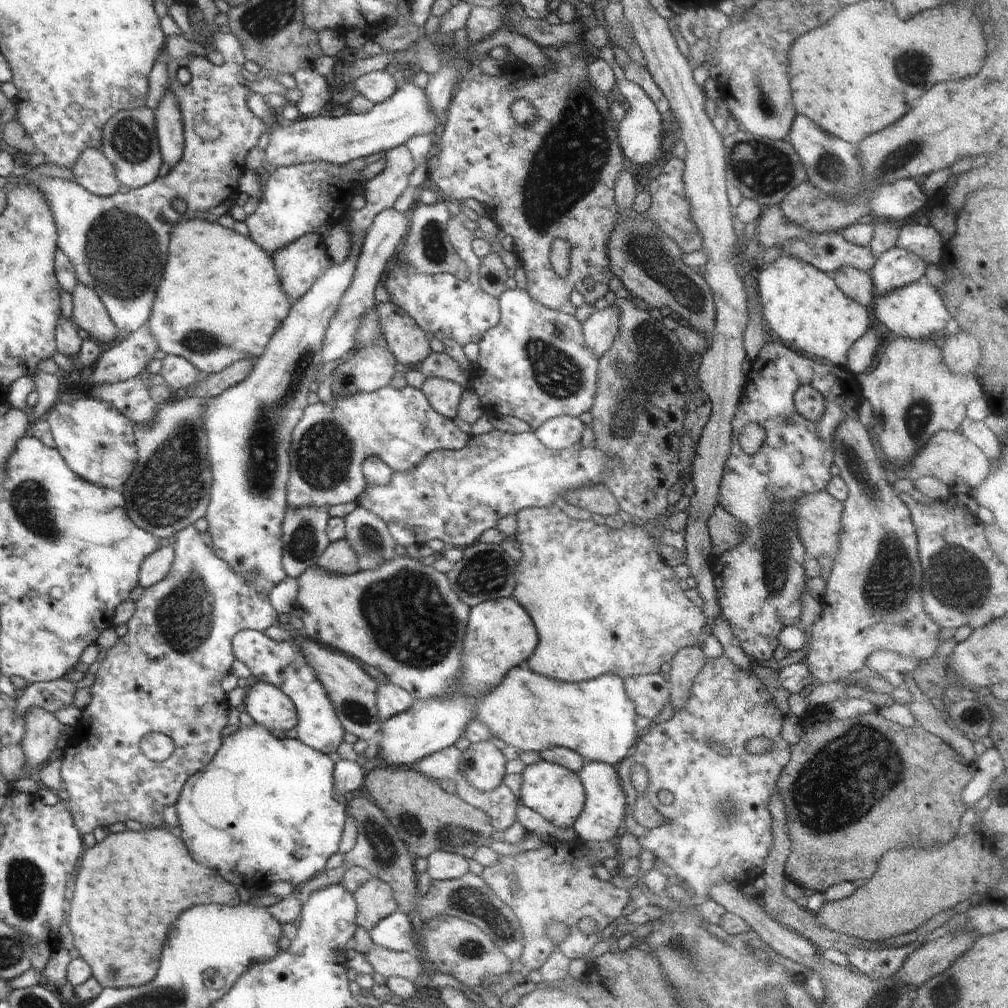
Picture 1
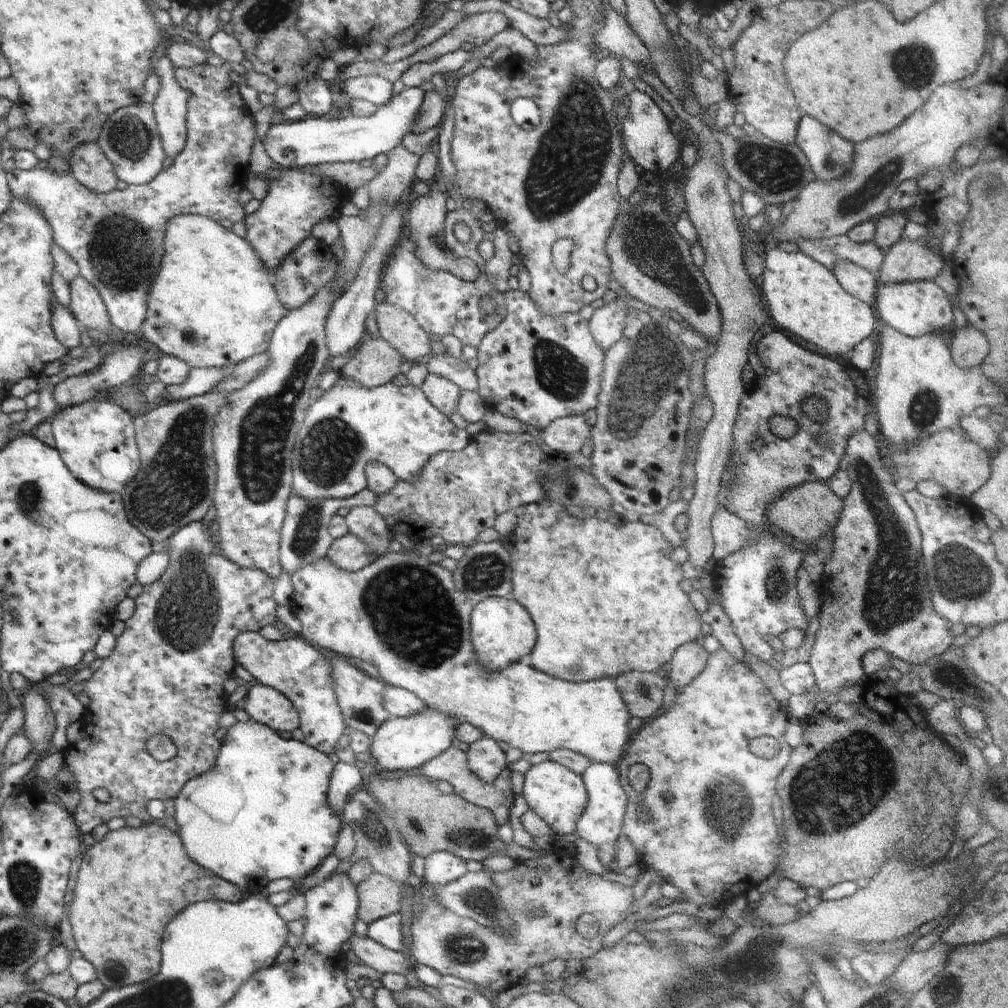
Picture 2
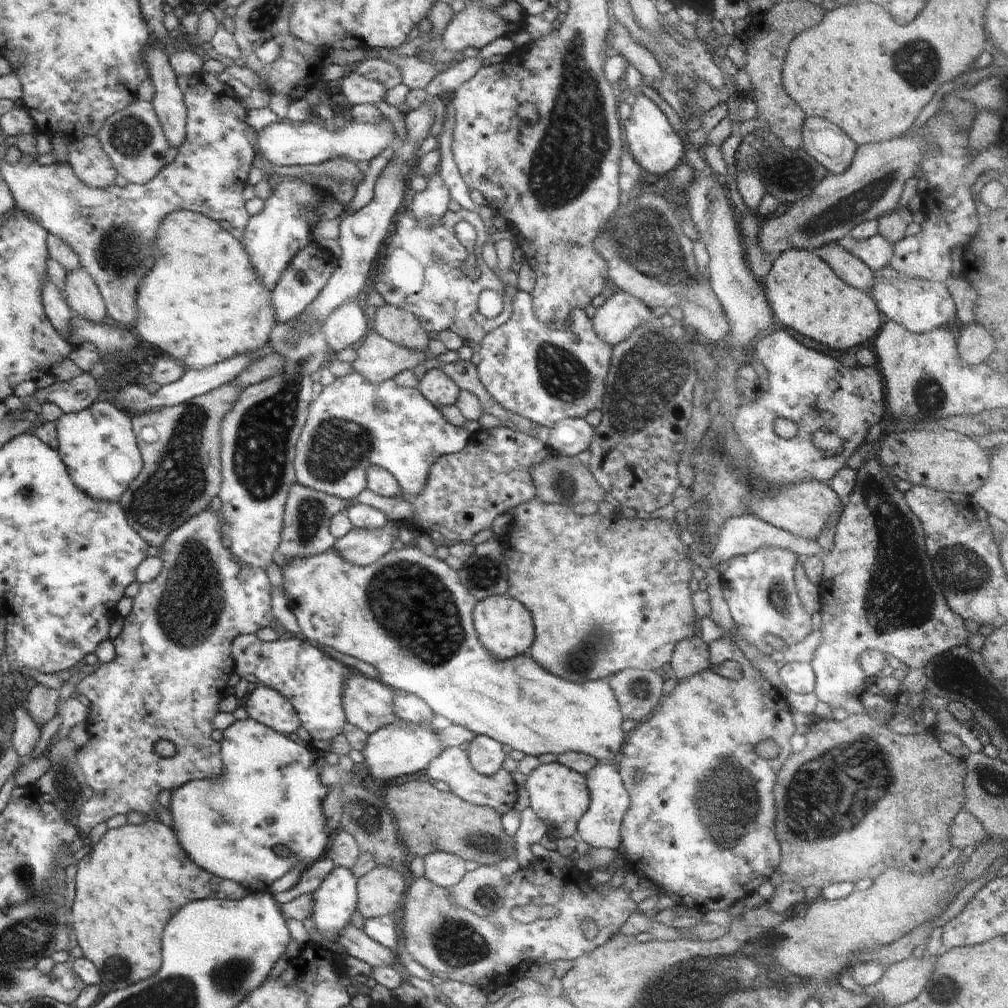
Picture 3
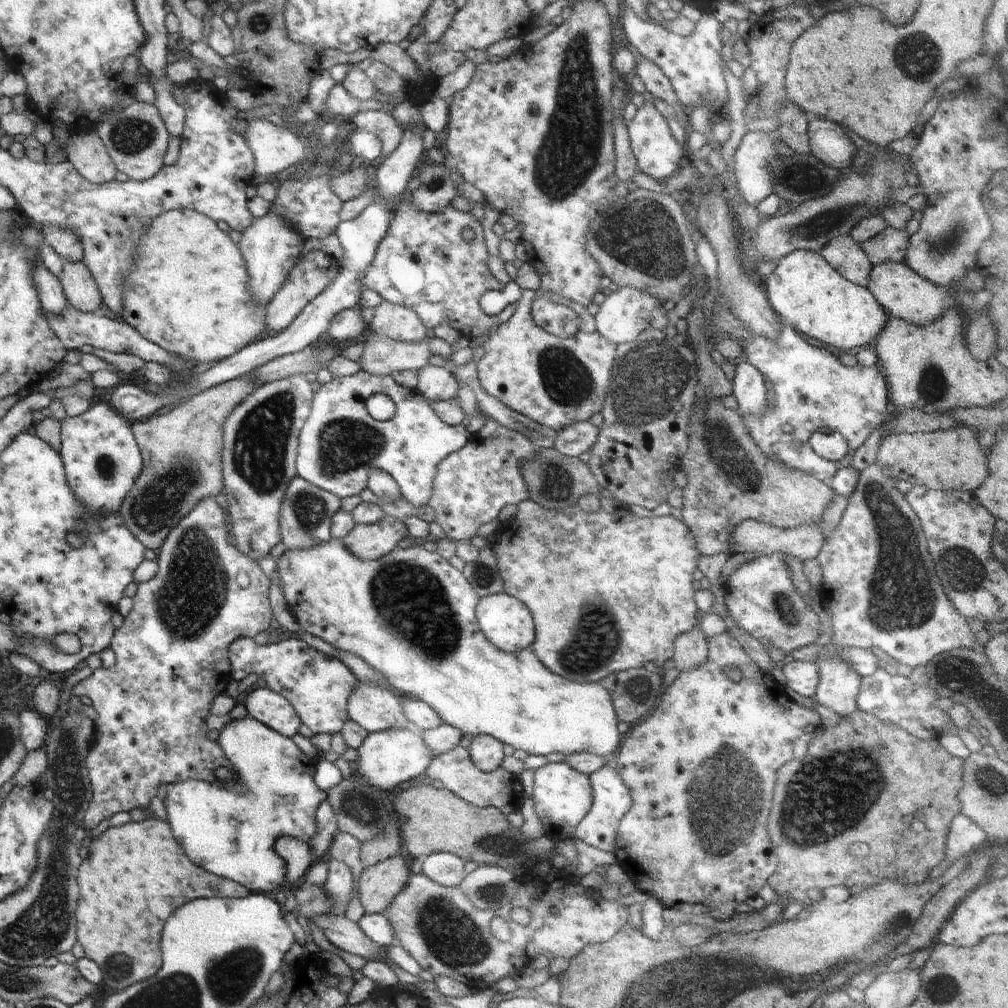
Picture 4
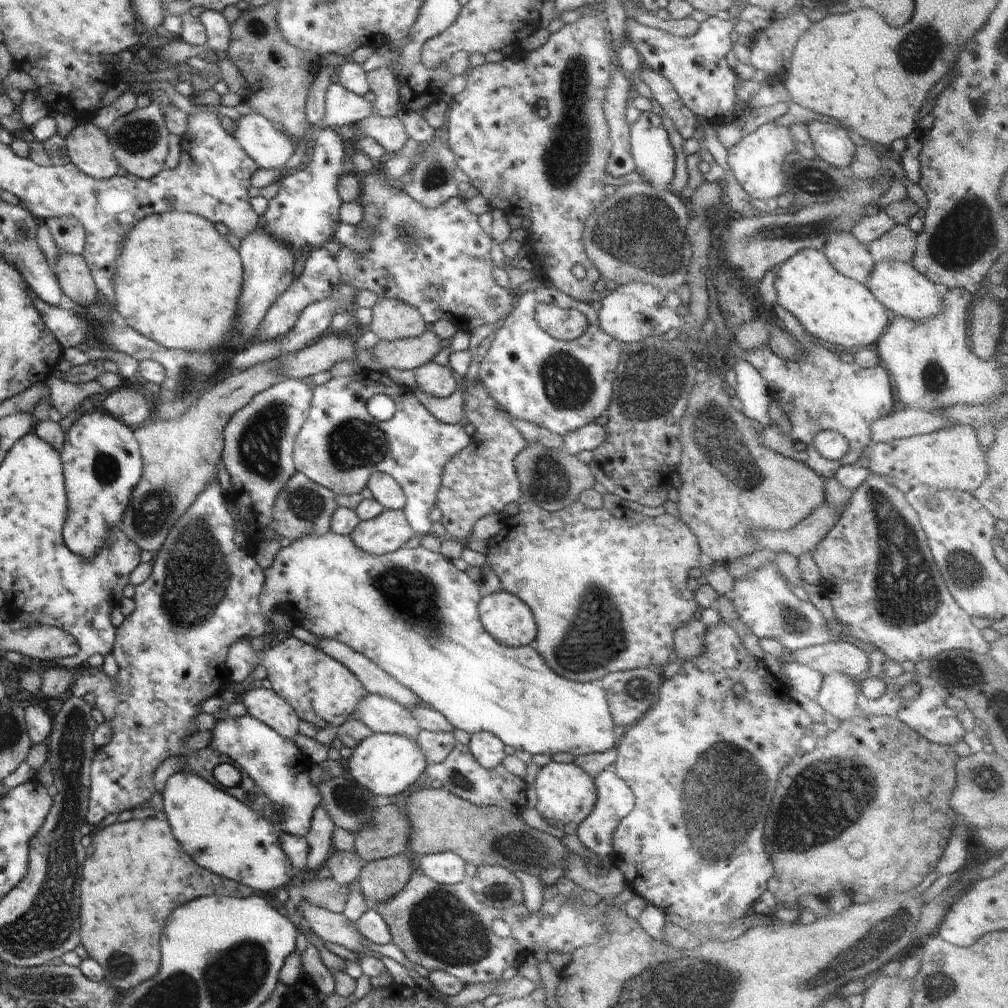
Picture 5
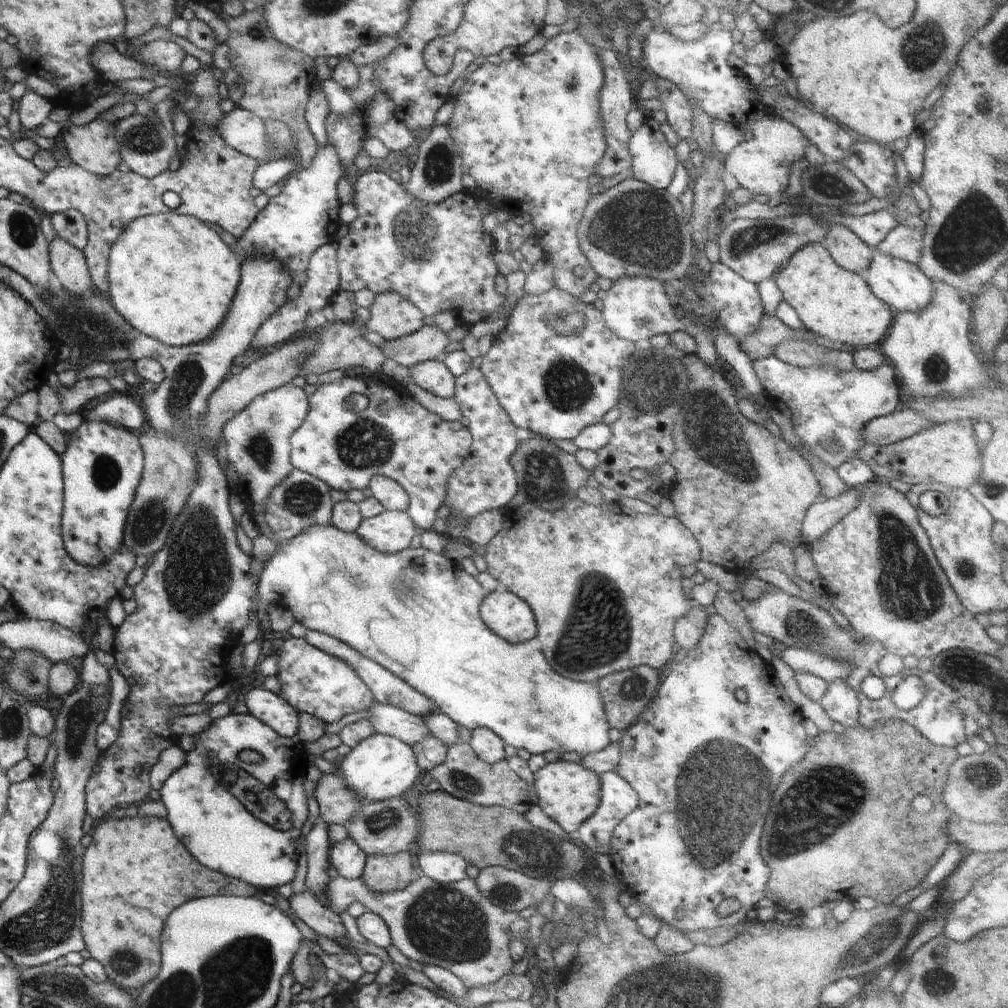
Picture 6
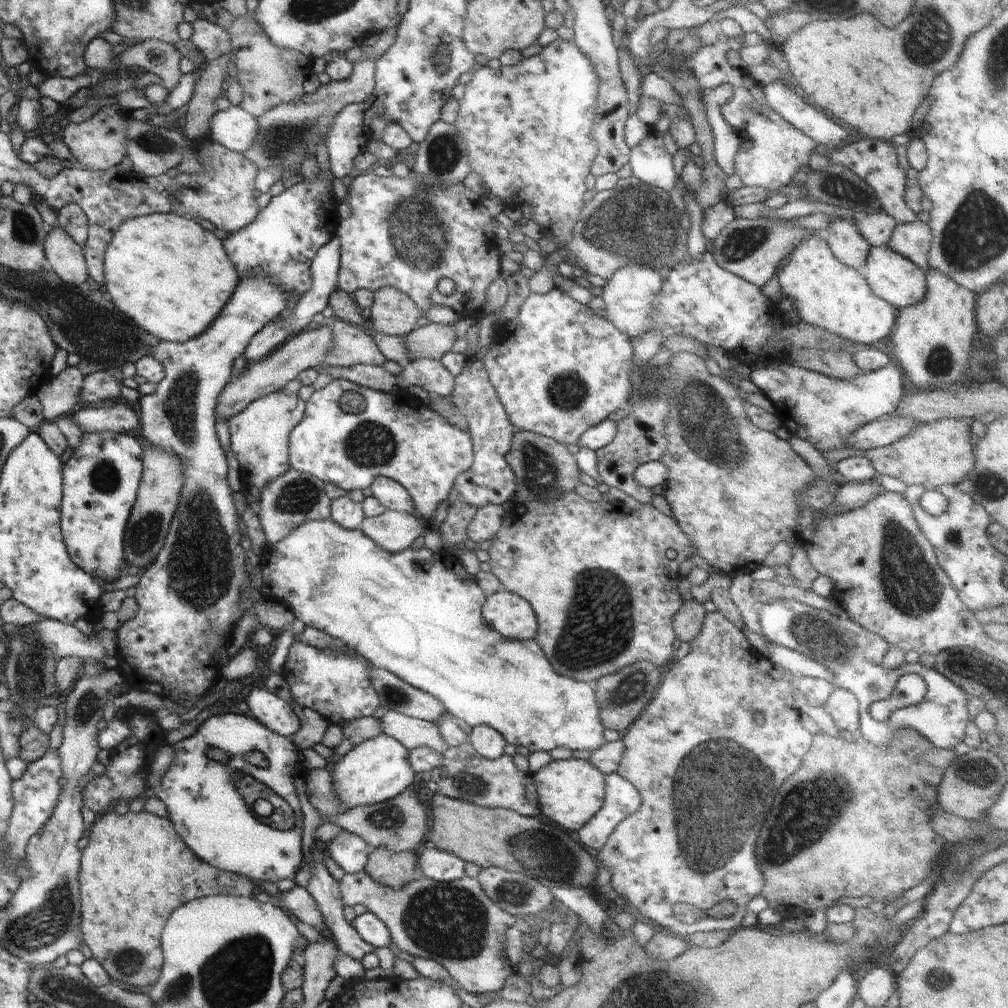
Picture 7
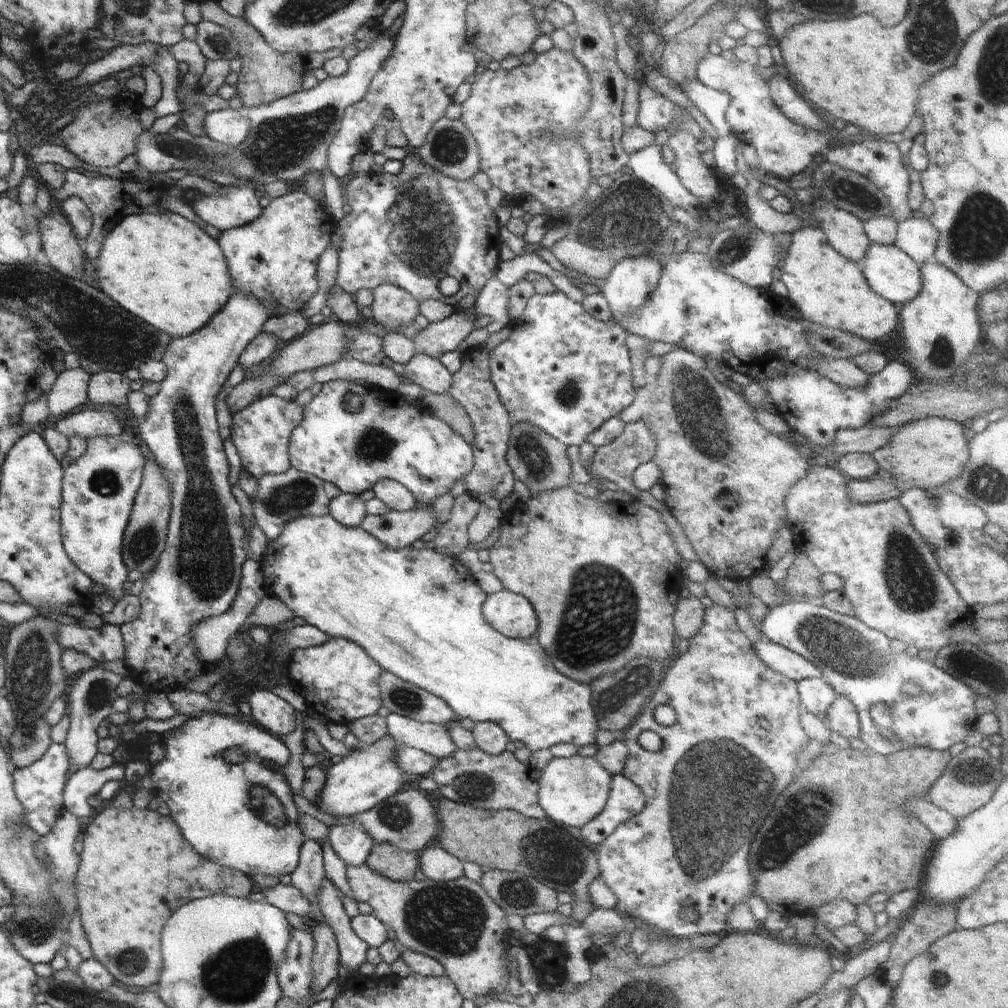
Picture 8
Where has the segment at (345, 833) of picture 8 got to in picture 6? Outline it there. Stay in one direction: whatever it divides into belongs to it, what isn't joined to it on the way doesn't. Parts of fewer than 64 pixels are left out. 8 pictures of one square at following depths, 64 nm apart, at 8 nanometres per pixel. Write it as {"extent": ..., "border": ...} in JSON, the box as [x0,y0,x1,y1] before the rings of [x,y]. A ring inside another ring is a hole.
{"extent":[329,836,367,878],"border":[[[348,836],[344,842],[332,844],[329,862],[336,868],[340,877],[358,878],[363,873],[367,856],[364,850]]]}

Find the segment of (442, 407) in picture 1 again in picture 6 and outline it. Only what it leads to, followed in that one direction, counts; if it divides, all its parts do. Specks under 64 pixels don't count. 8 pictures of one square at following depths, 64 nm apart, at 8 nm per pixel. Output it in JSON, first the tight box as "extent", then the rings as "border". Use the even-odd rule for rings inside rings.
{"extent":[410,360,456,399],"border":[[[426,360],[410,368],[410,378],[415,385],[434,396],[449,399],[455,396],[456,379],[443,362]]]}

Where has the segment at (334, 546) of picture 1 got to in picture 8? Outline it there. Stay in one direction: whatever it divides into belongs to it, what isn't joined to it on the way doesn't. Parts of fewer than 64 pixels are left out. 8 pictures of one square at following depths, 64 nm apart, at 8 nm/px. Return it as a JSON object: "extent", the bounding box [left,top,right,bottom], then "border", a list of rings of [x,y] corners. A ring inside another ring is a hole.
{"extent":[360,506,438,548],"border":[[[418,506],[410,511],[388,510],[382,515],[366,515],[360,528],[388,548],[410,547],[436,526],[438,516],[431,506]]]}

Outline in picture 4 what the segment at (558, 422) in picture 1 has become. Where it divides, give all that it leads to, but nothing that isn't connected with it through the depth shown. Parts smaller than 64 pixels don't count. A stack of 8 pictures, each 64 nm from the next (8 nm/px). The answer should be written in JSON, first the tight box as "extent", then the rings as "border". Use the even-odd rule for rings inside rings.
{"extent":[553,421,598,457],"border":[[[577,421],[559,429],[553,438],[553,448],[566,457],[579,457],[595,444],[598,428],[588,421]]]}

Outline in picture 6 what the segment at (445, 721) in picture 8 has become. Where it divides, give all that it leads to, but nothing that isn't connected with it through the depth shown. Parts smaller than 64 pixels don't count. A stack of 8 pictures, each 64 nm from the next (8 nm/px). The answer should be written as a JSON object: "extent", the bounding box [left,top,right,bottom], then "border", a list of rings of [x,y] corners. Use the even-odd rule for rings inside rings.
{"extent":[304,629,437,720],"border":[[[308,629],[304,639],[312,646],[322,650],[322,652],[336,656],[336,658],[344,660],[348,666],[352,666],[352,668],[356,670],[356,674],[364,680],[364,684],[370,688],[378,703],[395,706],[396,708],[400,708],[400,710],[405,710],[408,714],[419,716],[424,720],[426,720],[428,714],[434,714],[434,711],[437,710],[434,702],[428,700],[424,694],[420,694],[418,690],[414,690],[414,688],[399,679],[395,674],[392,674],[389,670],[386,670],[386,668],[382,668],[377,662],[372,662],[372,660],[368,660],[368,658],[362,656],[362,654],[358,654],[358,652],[350,648],[350,646],[336,640],[333,636]]]}

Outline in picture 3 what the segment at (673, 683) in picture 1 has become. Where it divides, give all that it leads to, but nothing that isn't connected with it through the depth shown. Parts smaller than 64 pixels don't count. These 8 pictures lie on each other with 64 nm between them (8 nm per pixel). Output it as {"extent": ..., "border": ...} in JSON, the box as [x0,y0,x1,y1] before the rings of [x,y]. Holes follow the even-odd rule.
{"extent":[669,634,711,682],"border":[[[699,634],[693,638],[685,639],[676,644],[670,663],[672,669],[669,674],[675,675],[678,682],[687,680],[690,676],[694,676],[694,674],[711,666],[709,646],[703,642]]]}

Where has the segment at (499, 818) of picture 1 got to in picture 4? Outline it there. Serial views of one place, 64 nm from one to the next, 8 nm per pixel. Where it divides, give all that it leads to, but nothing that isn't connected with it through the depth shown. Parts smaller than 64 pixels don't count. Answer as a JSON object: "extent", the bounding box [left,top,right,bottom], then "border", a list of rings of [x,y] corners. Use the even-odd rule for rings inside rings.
{"extent":[425,746,522,815],"border":[[[462,746],[455,747],[453,750],[434,757],[425,771],[426,776],[432,780],[439,780],[444,784],[445,789],[458,796],[462,801],[476,807],[491,807],[501,811],[504,815],[517,811],[521,808],[522,786],[518,777],[499,767],[495,772],[481,772],[470,759],[469,750]]]}

